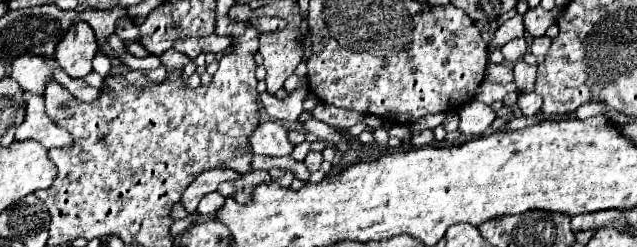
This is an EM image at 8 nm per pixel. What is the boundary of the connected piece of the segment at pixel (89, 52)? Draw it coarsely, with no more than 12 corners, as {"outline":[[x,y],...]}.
{"outline":[[76,22],[56,46],[72,78],[92,72],[96,36]]}

